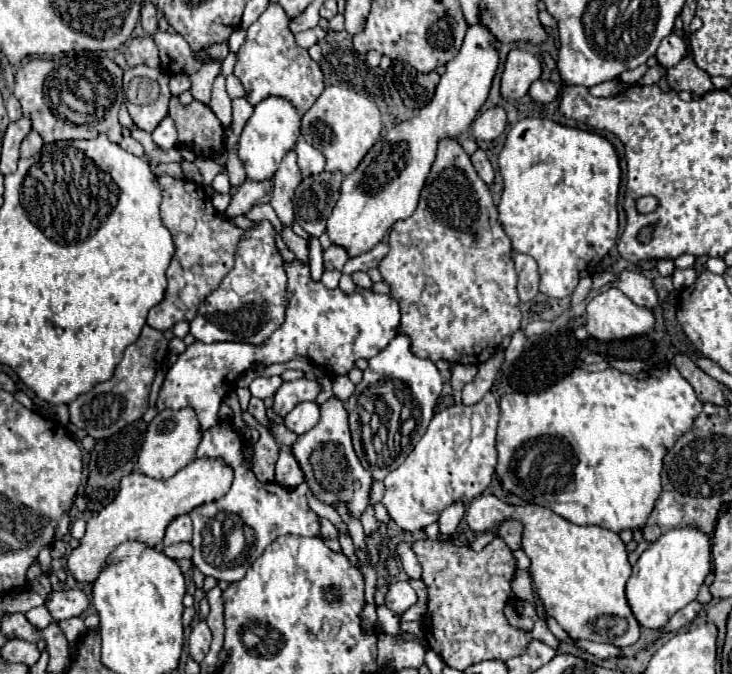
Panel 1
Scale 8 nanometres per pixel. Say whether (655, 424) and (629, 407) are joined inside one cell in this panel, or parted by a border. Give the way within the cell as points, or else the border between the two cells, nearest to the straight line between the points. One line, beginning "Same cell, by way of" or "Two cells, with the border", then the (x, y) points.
Same cell, by way of (642, 420)

